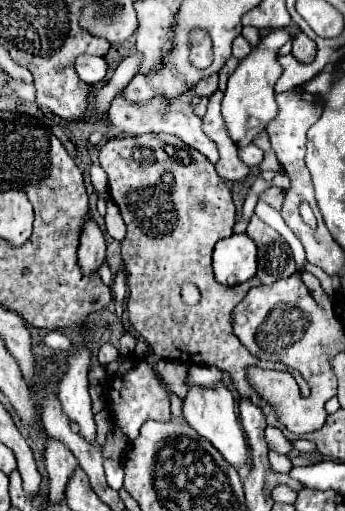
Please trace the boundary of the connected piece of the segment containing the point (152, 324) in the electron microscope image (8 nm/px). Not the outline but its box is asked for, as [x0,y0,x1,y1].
[100,133,310,440]

